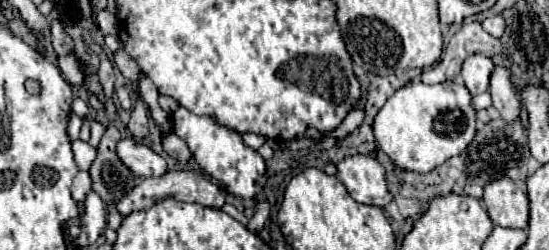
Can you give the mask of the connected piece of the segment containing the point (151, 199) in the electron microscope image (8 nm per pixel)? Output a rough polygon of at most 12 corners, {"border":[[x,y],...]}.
{"border":[[196,170],[144,178],[116,210],[128,216],[174,198],[220,208],[222,186]]}

